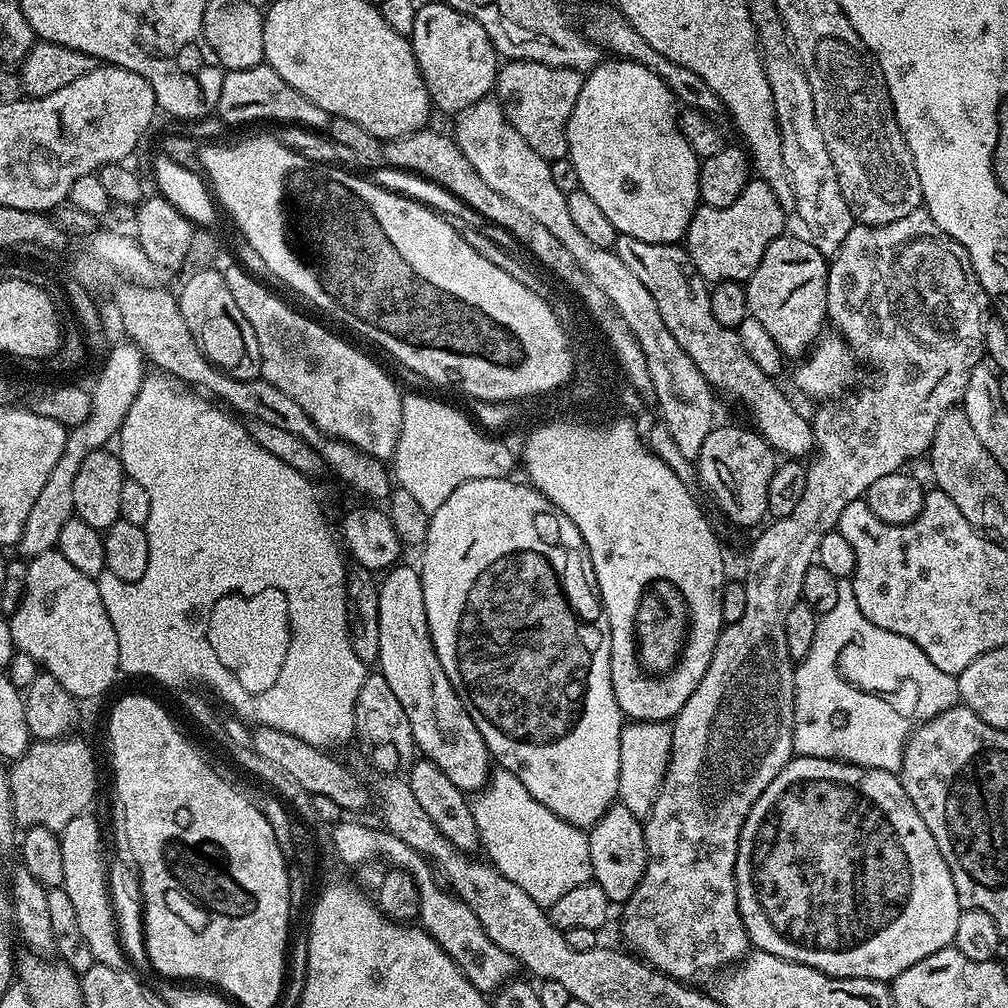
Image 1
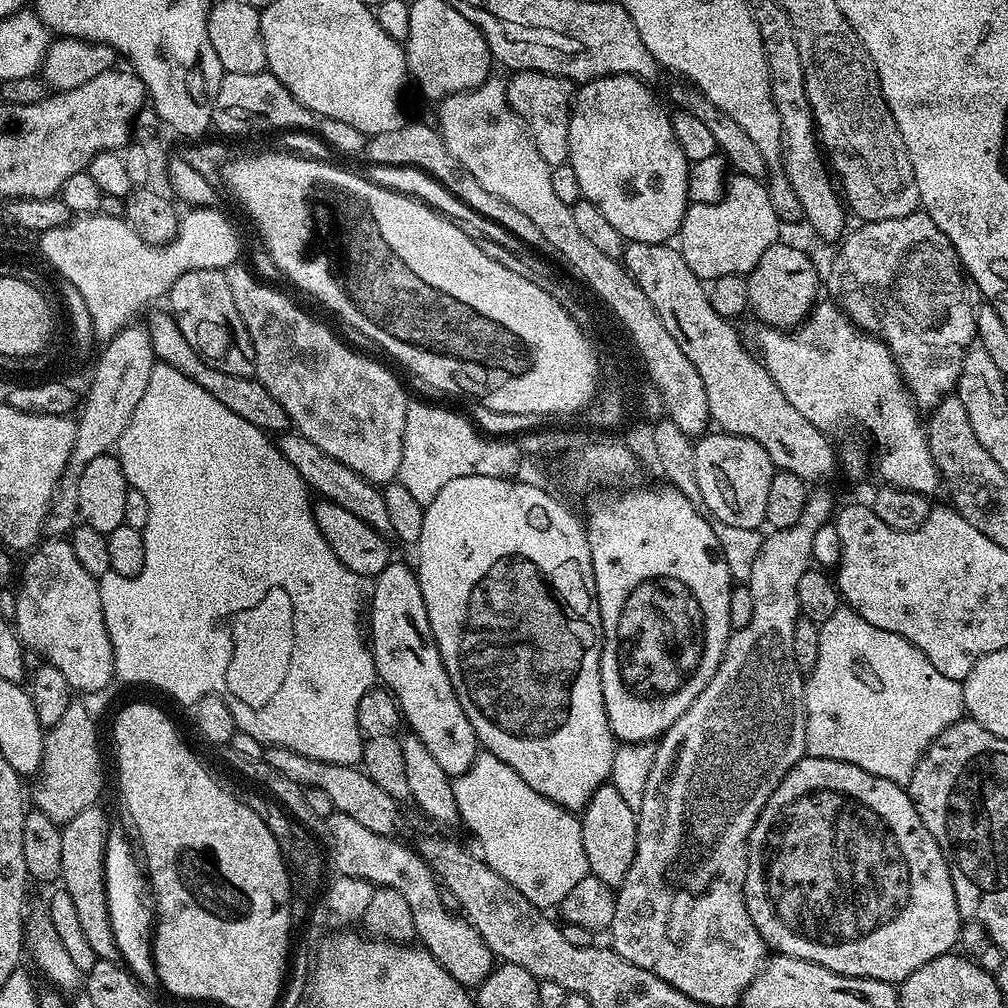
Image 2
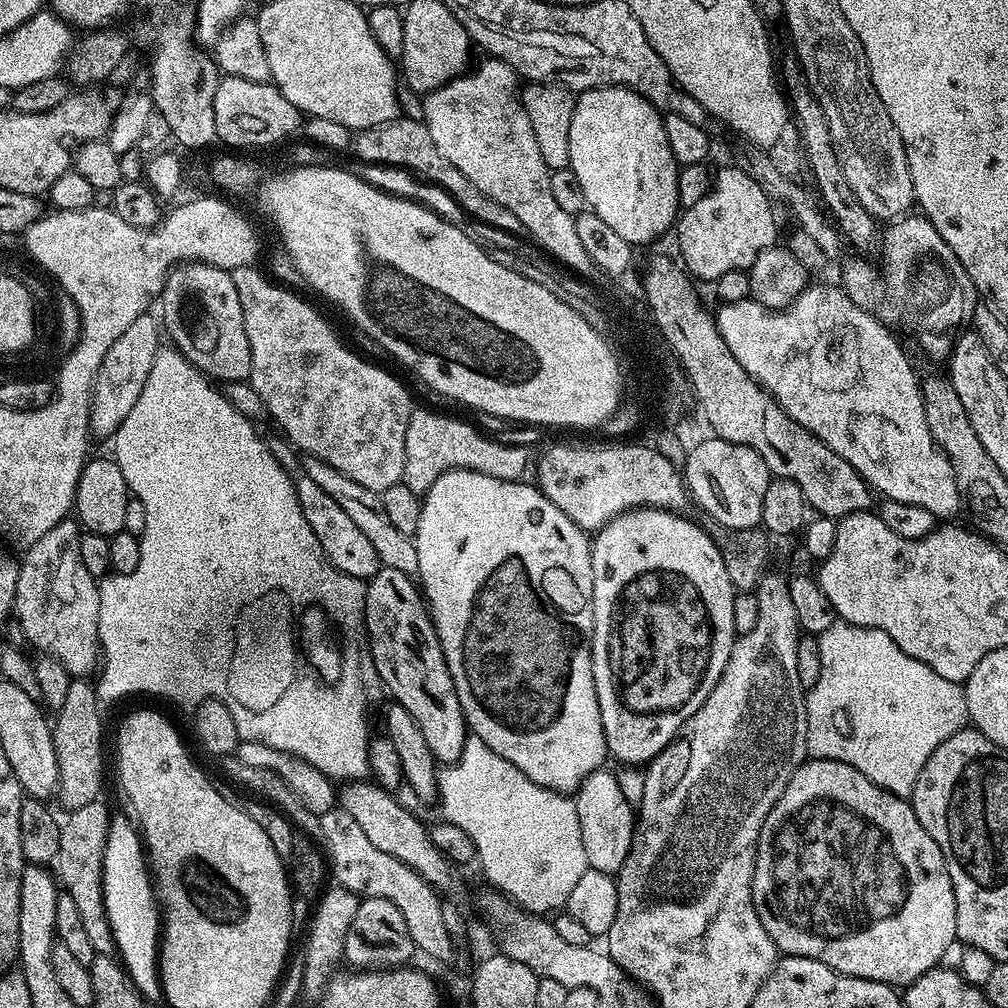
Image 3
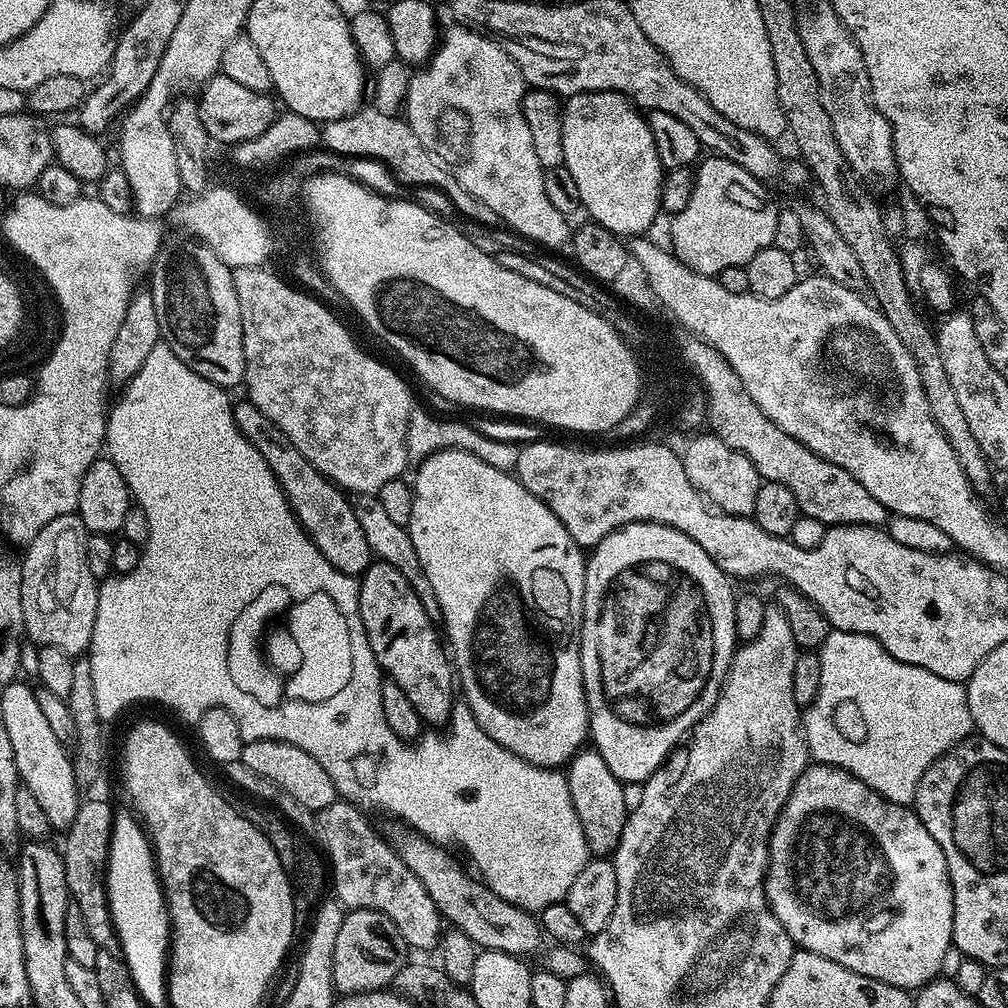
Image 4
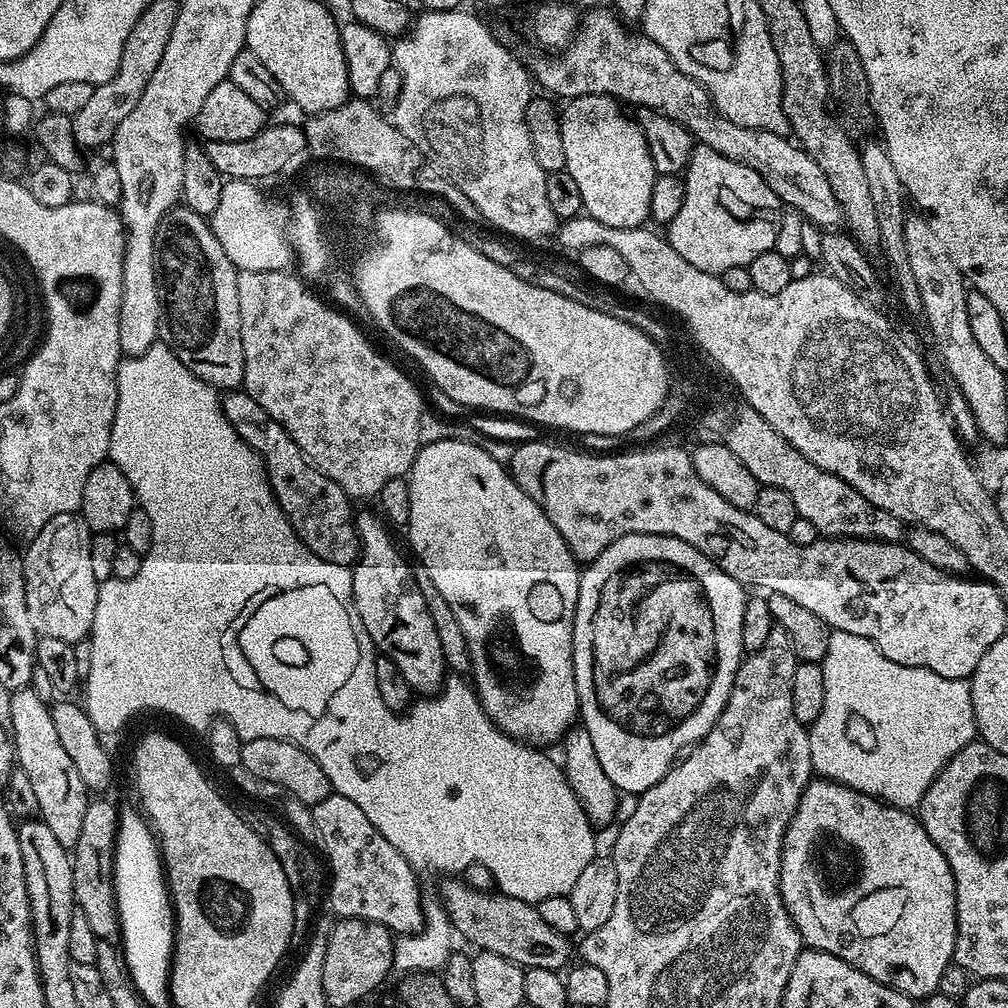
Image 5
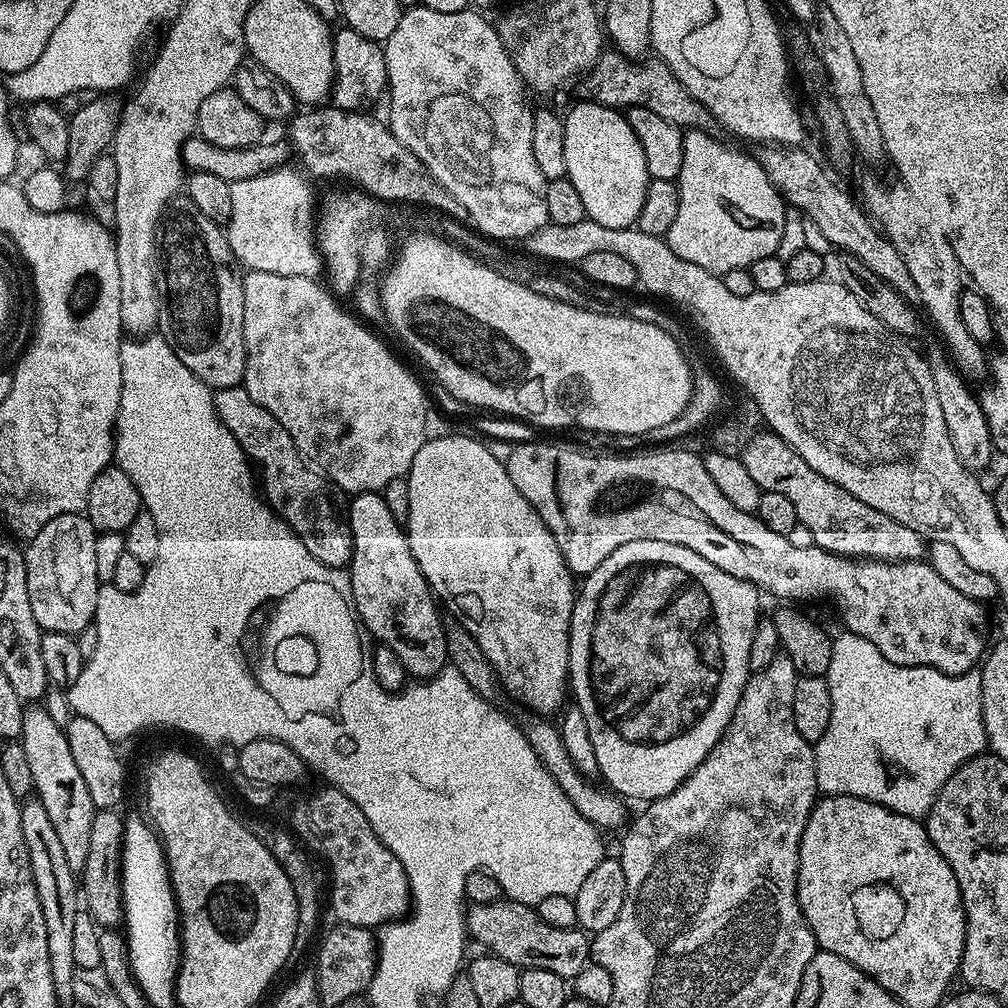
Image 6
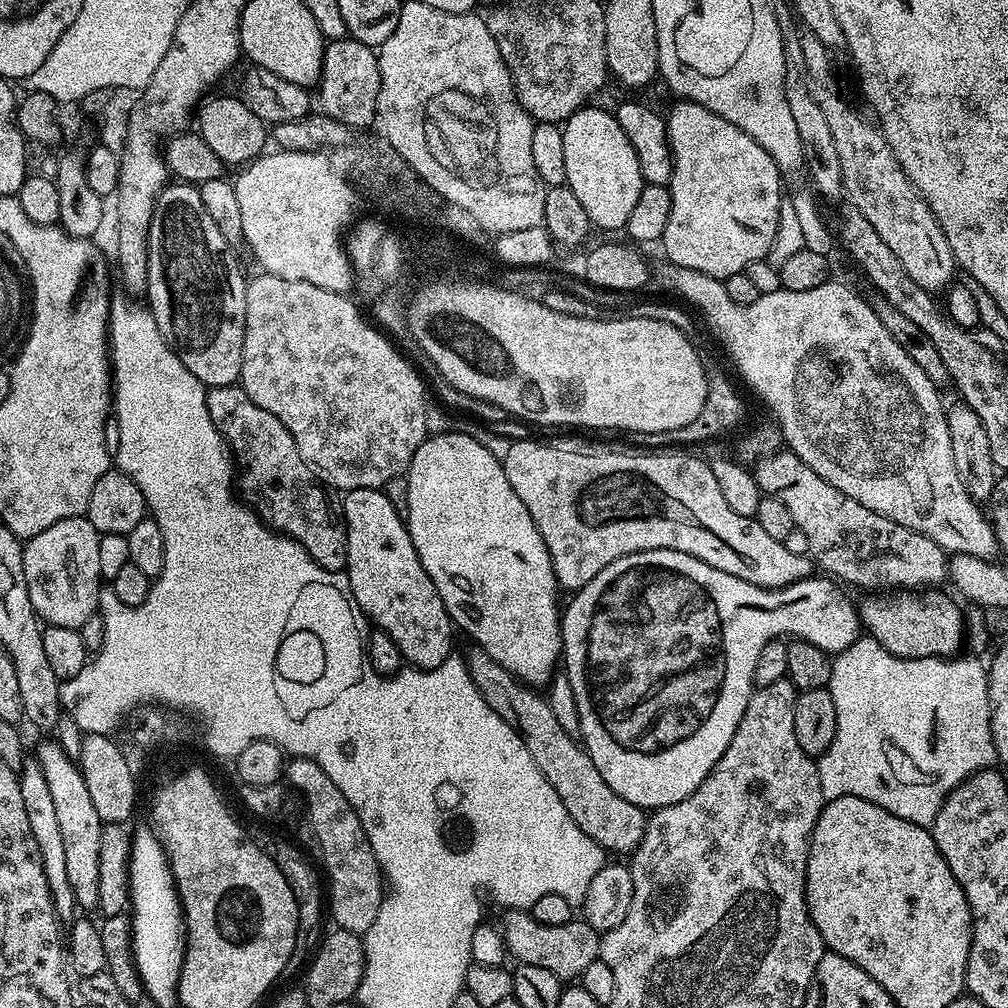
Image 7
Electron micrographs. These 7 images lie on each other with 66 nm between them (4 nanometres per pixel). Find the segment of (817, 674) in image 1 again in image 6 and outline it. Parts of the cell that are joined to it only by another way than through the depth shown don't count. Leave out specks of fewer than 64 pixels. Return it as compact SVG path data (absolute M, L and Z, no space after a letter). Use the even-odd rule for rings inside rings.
M844 630L841 631L841 636L838 635L832 642L832 653L830 654L830 670L826 677L830 686L830 722L826 726L826 730L822 734L822 738L814 745L816 753L816 787L824 796L853 796L854 798L862 798L869 800L875 804L880 804L884 808L888 808L891 812L897 812L903 816L915 816L917 818L927 817L928 812L934 806L934 802L938 798L938 794L942 790L942 786L946 786L946 782L956 771L968 760L973 760L976 756L981 755L988 748L988 735L986 734L986 726L982 718L982 682L980 681L979 671L973 670L964 673L962 676L951 676L945 672L939 672L933 668L915 668L914 666L898 666L894 662L890 662L886 658L882 658L882 654L878 650L878 646L874 646L874 642L866 642L866 638L862 638L858 634Z

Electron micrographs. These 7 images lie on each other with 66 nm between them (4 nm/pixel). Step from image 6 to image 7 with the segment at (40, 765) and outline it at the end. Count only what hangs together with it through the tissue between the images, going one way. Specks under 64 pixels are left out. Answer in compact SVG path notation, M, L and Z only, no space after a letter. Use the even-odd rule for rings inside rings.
M59 743L40 744L34 752L34 758L42 766L42 774L50 786L50 795L58 817L58 826L62 833L62 847L66 853L66 879L81 909L98 905L98 853L102 851L102 830L104 821L98 818L94 802L90 799L90 790L82 778L77 761L67 756Z

